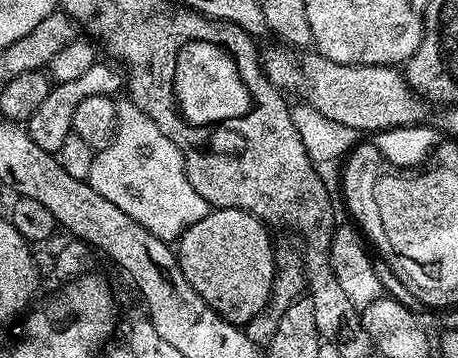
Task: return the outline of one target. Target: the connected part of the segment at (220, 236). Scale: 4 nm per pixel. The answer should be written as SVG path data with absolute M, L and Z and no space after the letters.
M210 209L203 220L191 224L176 239L175 253L187 284L223 320L244 327L267 304L273 279L275 242L269 239L270 227L245 210Z

